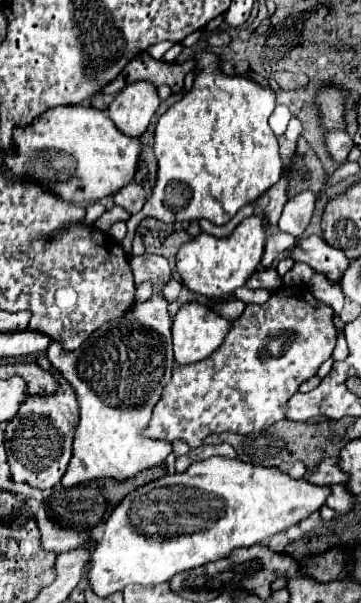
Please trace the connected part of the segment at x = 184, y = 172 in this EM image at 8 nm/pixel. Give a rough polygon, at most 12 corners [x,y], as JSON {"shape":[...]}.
{"shape":[[198,56],[144,218],[226,224],[284,172],[276,92]]}

